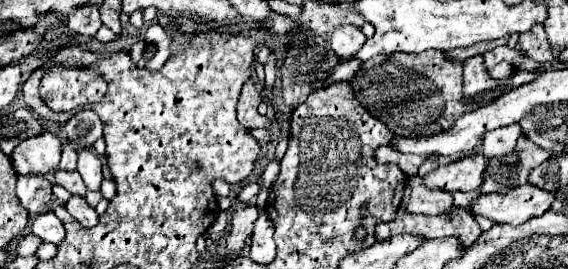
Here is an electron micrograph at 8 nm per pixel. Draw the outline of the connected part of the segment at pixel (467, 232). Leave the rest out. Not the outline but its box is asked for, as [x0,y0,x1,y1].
[374,207,482,247]

